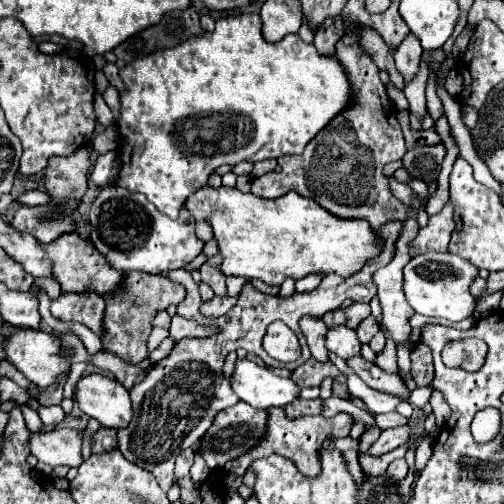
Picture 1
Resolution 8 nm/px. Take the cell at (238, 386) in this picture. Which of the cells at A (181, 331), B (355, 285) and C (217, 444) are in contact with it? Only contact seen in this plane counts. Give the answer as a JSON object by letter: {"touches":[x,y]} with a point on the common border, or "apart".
{"A":"apart","B":{"touches":[232,390]},"C":{"touches":[252,406]}}

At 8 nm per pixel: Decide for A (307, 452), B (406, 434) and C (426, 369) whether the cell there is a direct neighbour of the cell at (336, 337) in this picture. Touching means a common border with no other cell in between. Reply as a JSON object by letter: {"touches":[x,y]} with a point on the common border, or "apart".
{"A":"apart","B":"apart","C":"apart"}

